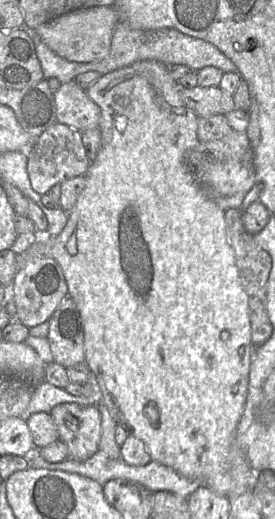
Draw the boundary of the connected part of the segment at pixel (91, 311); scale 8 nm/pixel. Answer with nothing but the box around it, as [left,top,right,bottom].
[18,60,256,498]

